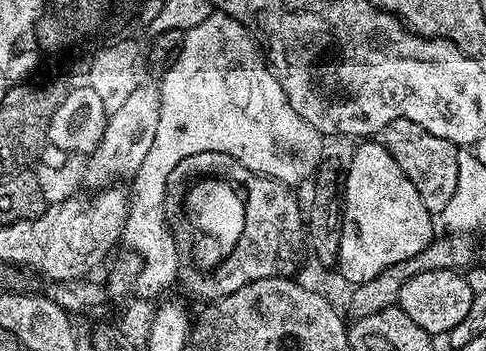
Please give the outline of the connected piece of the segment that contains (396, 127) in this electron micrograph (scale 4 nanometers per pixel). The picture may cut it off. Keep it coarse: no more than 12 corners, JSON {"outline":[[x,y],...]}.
{"outline":[[408,118],[380,143],[431,214],[456,194],[459,145]]}

